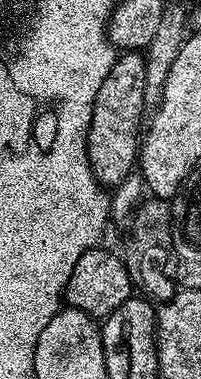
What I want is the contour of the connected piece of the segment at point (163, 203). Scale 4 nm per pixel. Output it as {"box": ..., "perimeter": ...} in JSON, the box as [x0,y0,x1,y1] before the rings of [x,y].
{"box":[123,198,179,302],"perimeter":[[[145,198],[137,205],[128,221],[129,237],[125,240],[123,259],[133,287],[142,297],[153,302],[171,299],[179,285],[174,279],[175,257],[173,254],[173,209],[170,201]]]}

